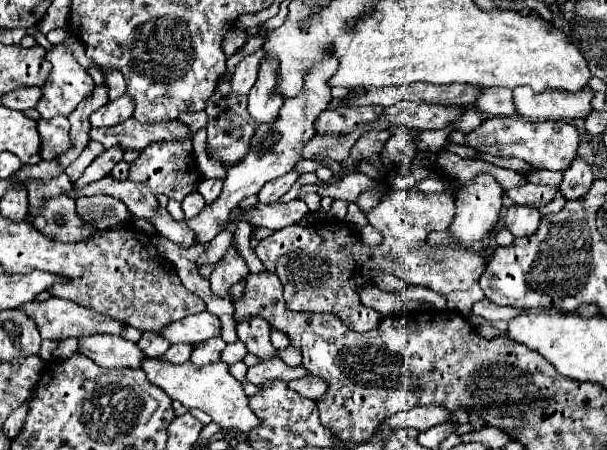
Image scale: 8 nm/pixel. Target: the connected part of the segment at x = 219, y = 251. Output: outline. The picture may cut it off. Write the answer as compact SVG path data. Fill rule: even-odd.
M231 222L231 232L221 232L215 240L209 242L205 252L197 259L197 267L200 268L204 265L213 264L213 262L219 262L223 258L223 254L229 250L229 246L235 238L235 232L237 232L237 224Z

